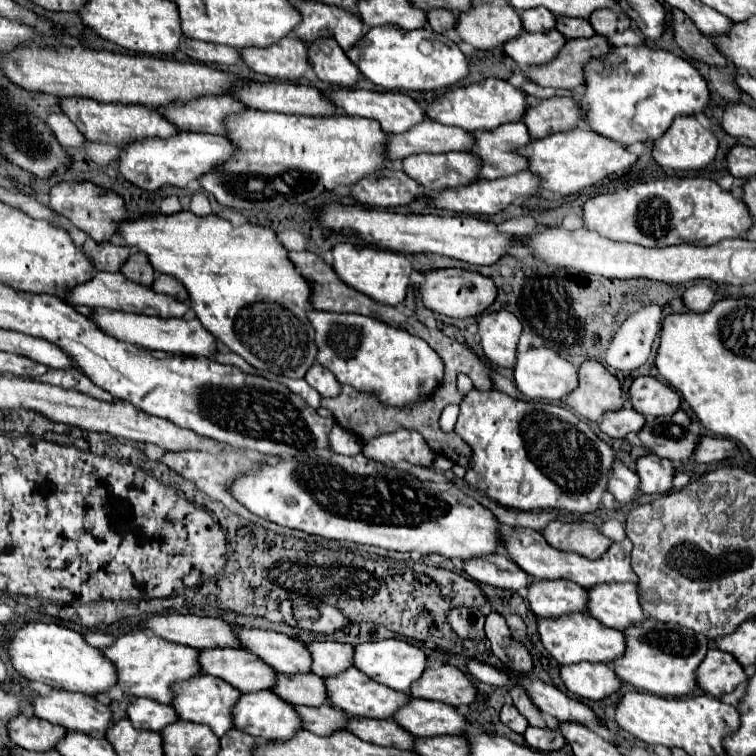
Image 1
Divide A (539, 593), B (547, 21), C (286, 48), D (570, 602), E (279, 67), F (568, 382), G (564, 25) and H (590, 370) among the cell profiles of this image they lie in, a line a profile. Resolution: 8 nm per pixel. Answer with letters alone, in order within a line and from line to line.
A D
B
C E
F
G
H

